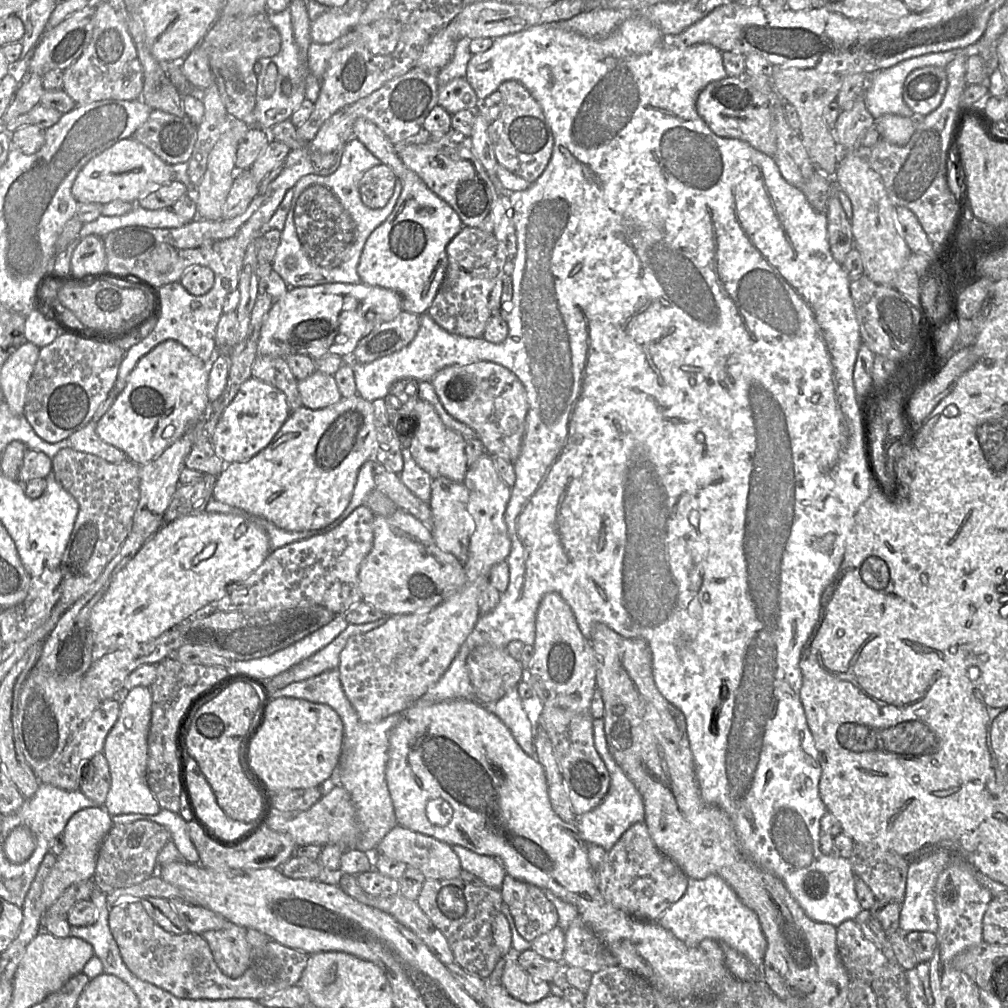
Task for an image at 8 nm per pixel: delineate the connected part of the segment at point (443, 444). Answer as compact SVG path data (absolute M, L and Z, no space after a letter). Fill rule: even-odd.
M419 398L415 402L415 415L418 420L418 426L411 438L409 447L415 462L432 479L445 477L454 482L464 482L468 469L465 438L460 433L446 427L432 404L424 399Z

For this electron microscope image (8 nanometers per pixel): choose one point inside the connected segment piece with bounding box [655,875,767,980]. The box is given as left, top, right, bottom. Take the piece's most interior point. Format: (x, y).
(709, 909)

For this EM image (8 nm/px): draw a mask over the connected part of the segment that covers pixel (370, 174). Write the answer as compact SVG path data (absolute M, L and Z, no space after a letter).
M380 163L367 170L359 181L359 193L365 206L383 208L393 194L397 177L392 169Z

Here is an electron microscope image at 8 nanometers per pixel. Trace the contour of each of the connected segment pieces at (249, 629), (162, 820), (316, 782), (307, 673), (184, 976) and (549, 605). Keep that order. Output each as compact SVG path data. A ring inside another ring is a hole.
M320 605L298 606L269 611L211 611L206 614L202 613L198 617L191 616L158 636L158 638L137 645L128 646L127 648L109 651L107 653L99 653L91 667L83 676L83 687L91 696L97 697L101 702L111 698L118 698L118 696L121 696L124 693L124 682L126 678L135 669L144 664L157 665L165 658L174 656L177 650L186 645L203 646L213 653L232 661L258 659L271 655L303 639L328 624L335 616L336 615L329 609Z
M161 809L155 815L122 814L112 817L114 825L137 820L153 821L164 826L170 832L171 841L176 845L184 861L191 864L200 864L199 854L188 833L188 822L185 821L179 813Z
M293 697L273 699L263 727L250 744L250 764L275 792L327 787L340 759L343 733L340 716L327 704Z
M383 617L369 623L349 624L347 628L326 647L269 680L265 679L265 682L271 691L274 692L293 682L303 681L325 671L338 668L340 654L345 648L349 637L374 630L384 625L386 621L387 617Z
M125 898L110 908L108 918L111 934L128 969L139 979L149 982L182 999L254 999L271 997L298 983L308 963L309 954L284 946L272 939L252 949L247 970L239 978L230 978L217 966L207 941L202 935L187 932L173 934L161 928L147 913L142 898Z
M557 592L546 593L536 617L534 655L527 679L543 706L557 706L577 712L590 711L596 684L597 657L590 641L580 631L575 615Z

